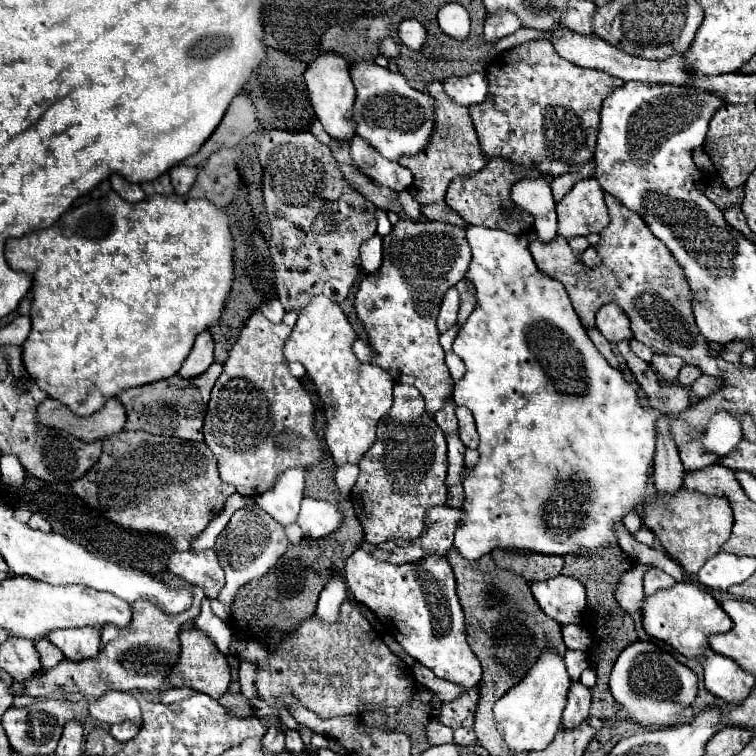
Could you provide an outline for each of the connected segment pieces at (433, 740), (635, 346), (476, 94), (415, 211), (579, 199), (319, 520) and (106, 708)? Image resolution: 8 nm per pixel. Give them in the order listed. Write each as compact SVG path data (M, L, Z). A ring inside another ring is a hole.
M431 718L425 726L427 730L427 738L429 738L429 744L431 746L437 746L437 744L449 744L453 740L453 728L447 728L445 724L441 724L437 718Z
M631 338L629 340L629 344L631 344L631 350L641 358L641 360L645 360L645 362L651 362L651 358L653 358L653 352L645 346L645 344L641 344L639 340L635 340L635 338Z
M467 76L467 78L449 78L445 80L445 90L453 102L461 106L481 104L487 96L487 84L483 76Z
M407 190L397 192L397 202L401 204L401 210L409 216L409 218L421 218L421 204L417 204L417 200L413 200L413 196Z
M585 178L577 182L573 190L557 204L557 234L563 238L589 236L591 232L599 234L609 224L603 194L605 192L595 178Z
M309 497L303 498L299 518L297 518L305 536L311 536L311 538L323 538L325 534L335 532L339 528L341 520L343 520L343 516L337 506Z
M105 692L89 702L91 718L105 724L119 724L125 720L141 722L139 702L129 692Z

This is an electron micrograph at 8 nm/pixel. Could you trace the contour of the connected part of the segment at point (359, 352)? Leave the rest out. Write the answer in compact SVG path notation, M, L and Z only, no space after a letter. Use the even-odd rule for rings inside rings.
M355 340L355 342L353 342L353 352L355 352L355 356L357 356L359 360L363 360L363 362L371 362L371 358L373 358L373 348L371 348L371 344L367 344L365 340Z

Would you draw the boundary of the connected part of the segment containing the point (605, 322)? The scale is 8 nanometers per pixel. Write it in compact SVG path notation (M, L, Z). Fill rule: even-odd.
M605 304L597 312L597 328L601 334L617 344L619 340L629 340L631 338L631 328L629 328L629 318L617 304Z

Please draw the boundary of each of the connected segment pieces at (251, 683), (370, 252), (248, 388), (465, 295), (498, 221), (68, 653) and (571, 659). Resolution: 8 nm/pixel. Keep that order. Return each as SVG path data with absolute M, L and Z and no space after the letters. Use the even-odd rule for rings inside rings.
M241 662L241 668L239 668L239 684L241 684L241 692L249 700L259 698L259 694L255 694L255 666L251 662Z
M375 234L365 244L361 244L361 264L365 272L375 272L381 266L381 236Z
M255 310L245 320L241 334L223 364L223 372L211 390L203 426L205 444L217 458L221 480L233 484L243 496L259 496L269 486L273 486L273 480L279 476L279 472L285 472L287 468L301 466L309 470L323 460L323 446L313 430L315 408L311 396L301 380L289 372L289 362L283 356L283 344L289 338L289 332L291 328L287 324L275 324Z
M461 280L461 282L457 282L457 290L459 290L459 294L461 294L461 306L459 306L459 316L457 316L457 326L463 326L465 324L465 320L467 320L467 316L469 316L469 312L473 312L473 308L475 308L475 294L471 294L469 290L467 290L467 280Z
M493 158L487 162L485 170L469 176L457 176L449 188L445 202L469 224L469 226L485 226L485 228L499 228L511 234L527 234L533 230L533 216L527 212L517 210L509 200L511 186L521 178L537 178L541 176L537 170L521 170L521 166L509 164L507 160ZM511 210L511 212L507 212Z
M95 626L53 630L47 634L47 640L53 642L69 660L93 658L99 652L99 628Z
M567 650L565 652L565 666L567 666L567 672L573 680L579 680L581 672L585 668L589 668L589 662L587 662L587 654L583 650Z

